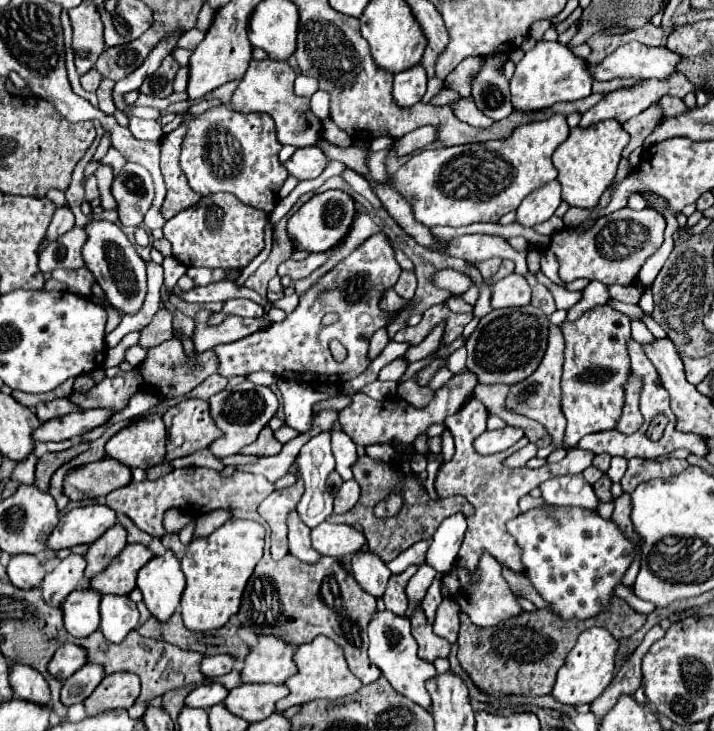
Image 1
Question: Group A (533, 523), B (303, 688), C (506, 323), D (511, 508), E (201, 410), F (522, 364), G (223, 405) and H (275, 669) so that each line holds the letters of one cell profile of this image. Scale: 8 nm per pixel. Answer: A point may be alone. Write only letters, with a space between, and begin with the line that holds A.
A
B
C F
D
E
G
H

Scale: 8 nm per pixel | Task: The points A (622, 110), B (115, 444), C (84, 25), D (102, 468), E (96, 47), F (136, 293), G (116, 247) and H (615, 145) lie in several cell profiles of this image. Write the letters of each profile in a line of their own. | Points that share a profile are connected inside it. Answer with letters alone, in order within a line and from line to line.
A
B
C E
D
F G
H

